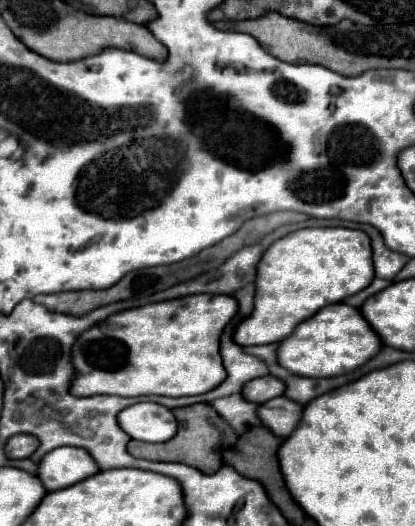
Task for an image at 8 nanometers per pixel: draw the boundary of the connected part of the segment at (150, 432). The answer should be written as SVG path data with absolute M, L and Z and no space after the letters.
M151 401L135 403L123 409L117 419L121 429L137 441L163 443L177 433L177 419L171 409Z

